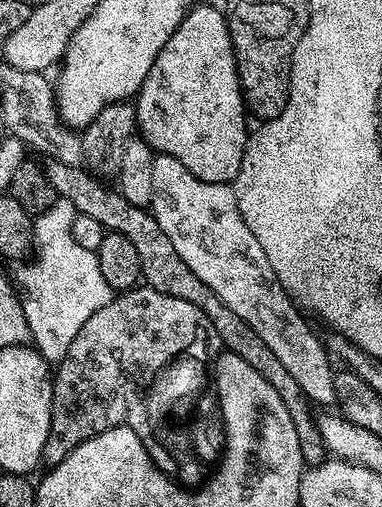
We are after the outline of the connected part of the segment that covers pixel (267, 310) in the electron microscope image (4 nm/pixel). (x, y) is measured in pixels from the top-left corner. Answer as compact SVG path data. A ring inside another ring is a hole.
M156 154L153 161L153 197L149 208L157 225L165 229L165 237L173 241L173 249L181 253L181 261L241 317L253 325L253 333L269 345L301 385L312 404L336 402L335 371L327 360L327 351L315 331L303 320L300 310L287 290L277 281L261 241L249 233L249 225L237 209L234 190L225 183L201 181L177 161L177 157Z

